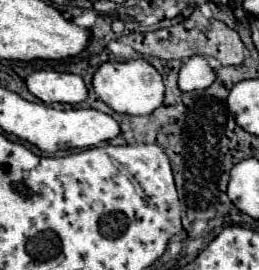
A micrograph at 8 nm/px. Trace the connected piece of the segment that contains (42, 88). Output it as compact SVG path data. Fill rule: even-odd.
M34 71L26 85L32 95L36 95L44 103L82 103L88 97L88 89L84 79L72 73L58 71Z

